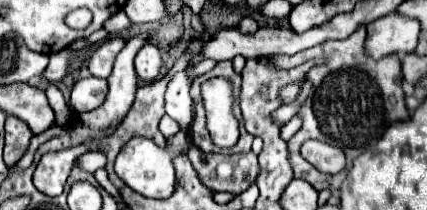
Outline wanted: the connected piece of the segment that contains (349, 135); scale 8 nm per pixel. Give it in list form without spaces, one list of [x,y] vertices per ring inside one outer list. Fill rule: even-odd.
[[[359,25],[357,31],[349,35],[347,39],[341,39],[341,41],[331,39],[307,51],[301,51],[297,55],[278,54],[273,57],[275,69],[290,69],[315,57],[327,59],[325,65],[313,67],[305,75],[305,79],[311,83],[311,91],[305,103],[299,107],[299,117],[303,119],[303,127],[287,141],[289,161],[295,171],[295,177],[305,179],[317,191],[321,189],[337,191],[345,177],[345,171],[337,175],[327,175],[301,159],[299,147],[303,141],[319,139],[329,145],[339,145],[339,149],[343,149],[343,153],[347,155],[347,161],[351,163],[357,155],[371,149],[391,123],[409,117],[405,109],[403,89],[401,89],[403,79],[401,79],[399,57],[393,53],[393,55],[385,55],[379,61],[375,61],[365,53],[363,47],[365,47],[365,25]]]

